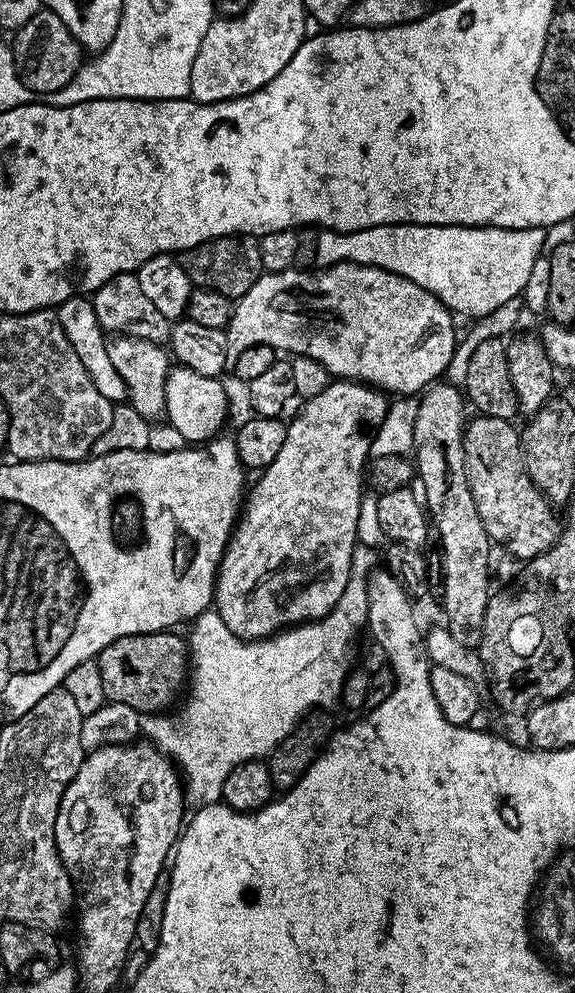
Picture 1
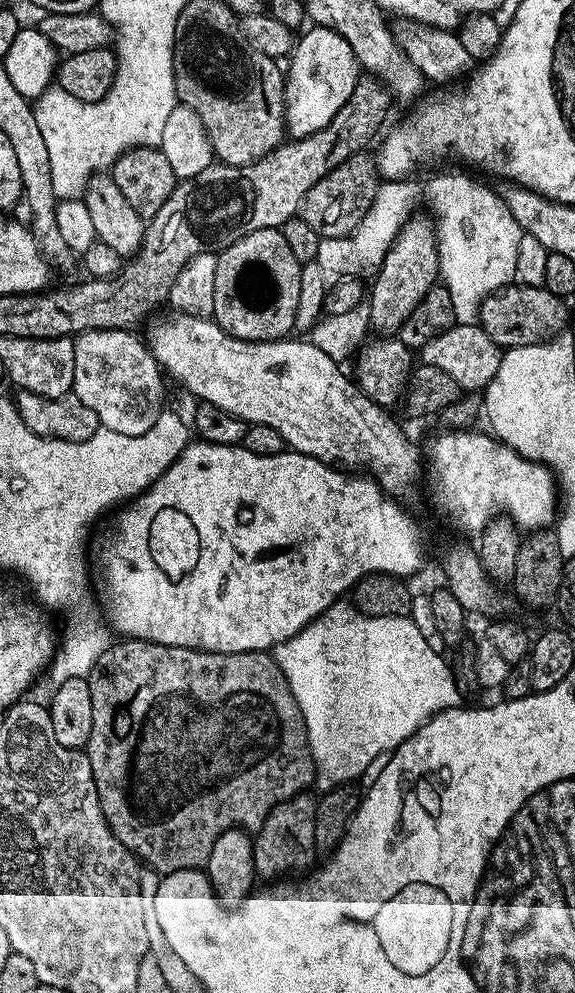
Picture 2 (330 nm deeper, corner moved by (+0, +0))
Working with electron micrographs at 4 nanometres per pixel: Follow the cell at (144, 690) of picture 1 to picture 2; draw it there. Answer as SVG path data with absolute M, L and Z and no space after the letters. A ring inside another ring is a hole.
M124 638L119 642L121 644L109 643L86 677L90 686L90 703L94 709L94 726L90 726L86 751L106 822L112 827L118 842L122 842L122 846L147 867L160 874L177 872L183 868L203 869L210 858L210 850L214 850L214 842L218 842L218 834L238 827L255 834L259 832L262 822L266 822L266 814L270 814L278 802L286 802L291 796L313 787L316 763L308 749L308 731L302 710L290 690L290 682L276 665L275 655L271 651L205 652L198 648L159 644L153 640Z

